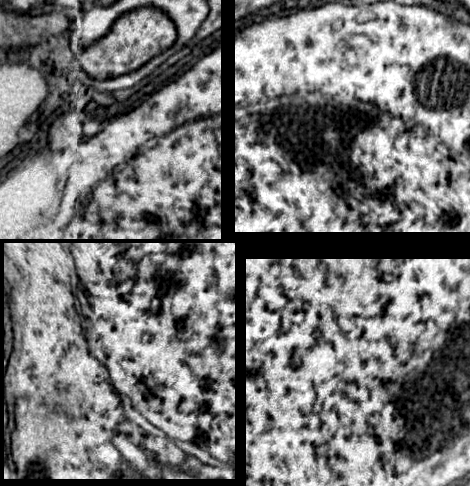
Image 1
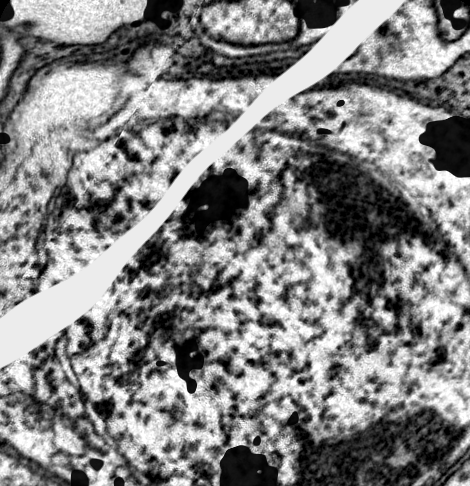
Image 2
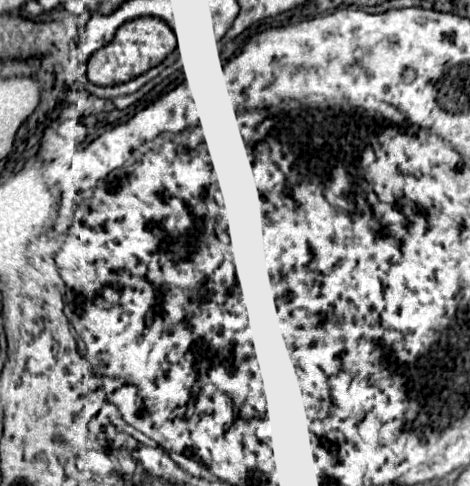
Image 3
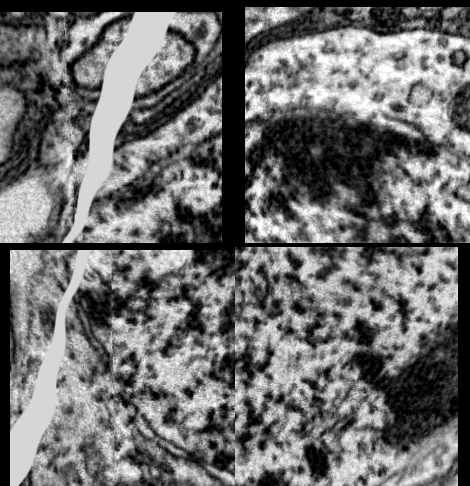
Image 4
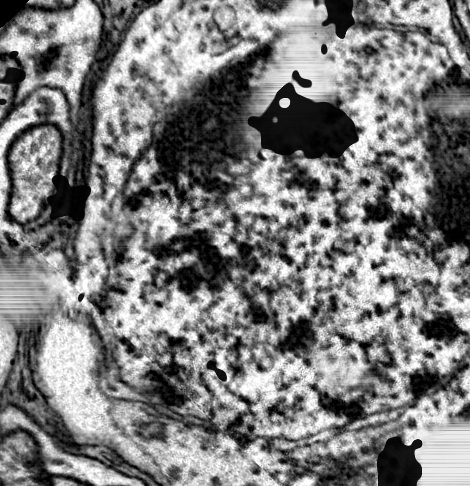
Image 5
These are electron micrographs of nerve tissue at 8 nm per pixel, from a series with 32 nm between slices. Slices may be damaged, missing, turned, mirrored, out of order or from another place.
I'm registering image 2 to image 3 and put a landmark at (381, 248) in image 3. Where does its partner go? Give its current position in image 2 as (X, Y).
(354, 334)

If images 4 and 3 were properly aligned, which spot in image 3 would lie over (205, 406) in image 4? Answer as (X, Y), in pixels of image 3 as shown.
(173, 395)

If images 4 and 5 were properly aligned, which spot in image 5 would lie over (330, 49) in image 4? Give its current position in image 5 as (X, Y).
(141, 45)

